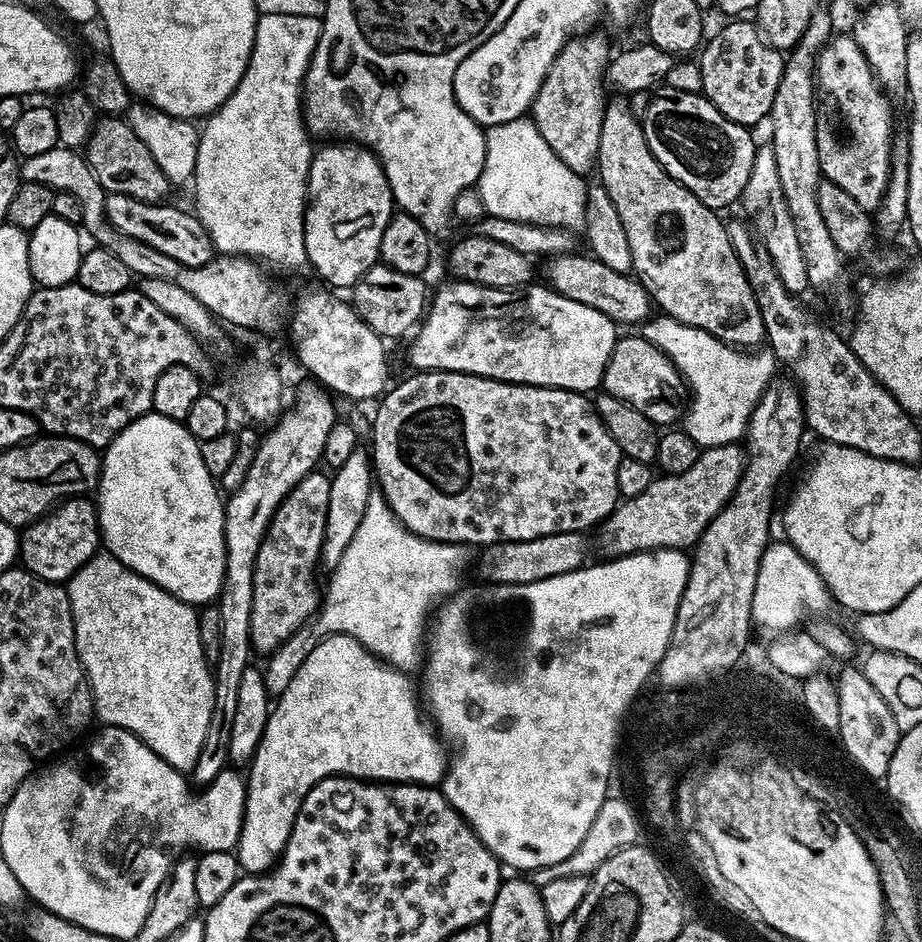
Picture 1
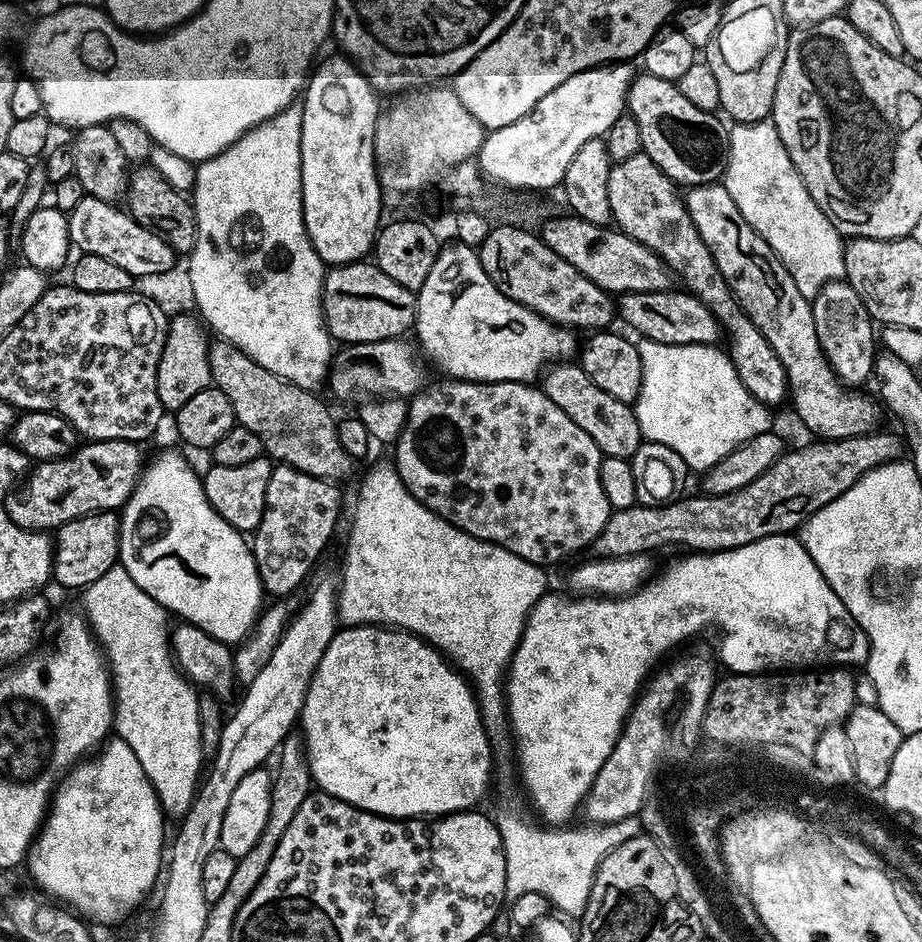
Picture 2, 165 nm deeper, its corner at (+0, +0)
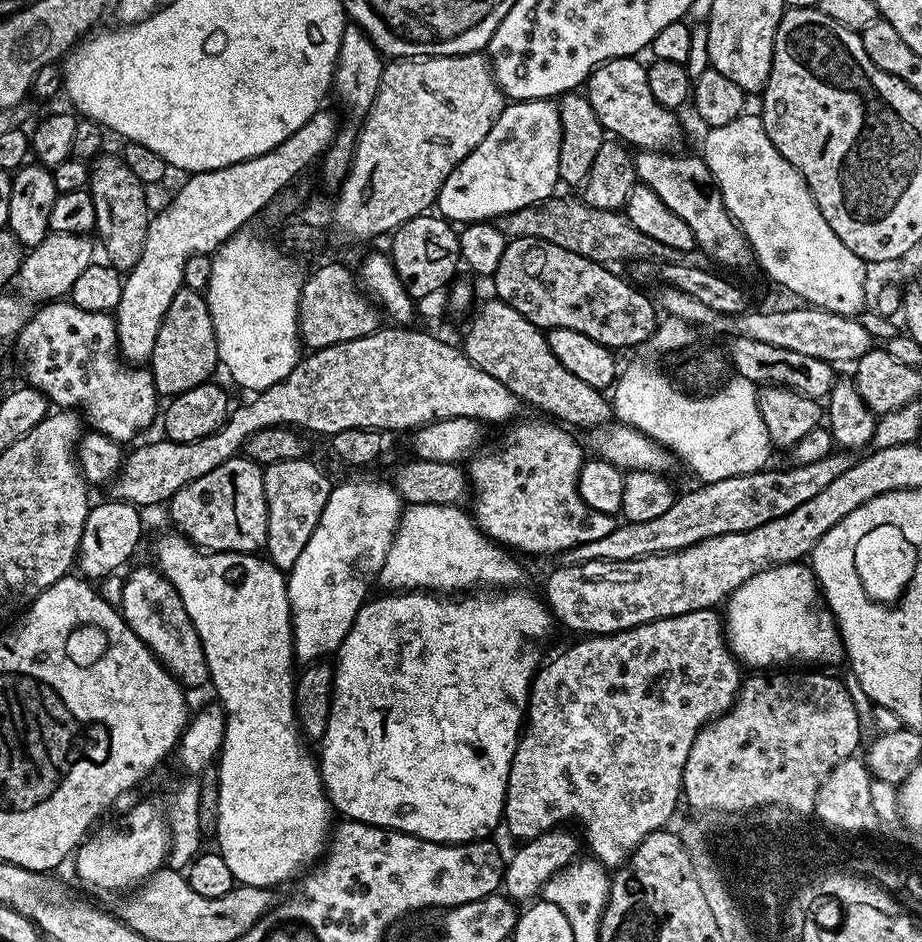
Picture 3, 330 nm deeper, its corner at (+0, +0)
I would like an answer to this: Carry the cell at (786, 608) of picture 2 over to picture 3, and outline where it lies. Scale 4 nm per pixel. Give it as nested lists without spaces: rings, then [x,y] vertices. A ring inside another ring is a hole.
[[[797,562],[795,564],[779,564],[773,568],[762,570],[758,574],[754,574],[746,582],[742,582],[742,586],[738,586],[738,590],[734,590],[731,596],[728,597],[726,603],[722,608],[722,627],[726,633],[728,647],[732,649],[732,655],[736,657],[741,665],[747,666],[749,664],[752,670],[776,670],[781,666],[796,666],[801,660],[801,665],[812,666],[815,660],[821,660],[824,664],[844,664],[846,660],[846,653],[844,651],[844,639],[840,636],[840,629],[836,627],[836,620],[832,617],[831,612],[827,607],[820,606],[816,609],[816,600],[818,604],[818,585],[816,577],[811,567],[805,566],[803,563]]]

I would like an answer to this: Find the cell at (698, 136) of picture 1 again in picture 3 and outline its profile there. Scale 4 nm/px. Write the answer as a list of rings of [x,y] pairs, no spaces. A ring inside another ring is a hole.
[[[623,56],[596,67],[586,81],[590,106],[594,106],[594,114],[598,114],[598,122],[602,122],[605,133],[633,149],[645,152],[679,149],[679,144],[686,137],[685,129],[680,129],[680,120],[676,117],[679,115],[673,109],[659,104],[654,94],[650,94],[647,67],[638,61],[631,56]]]

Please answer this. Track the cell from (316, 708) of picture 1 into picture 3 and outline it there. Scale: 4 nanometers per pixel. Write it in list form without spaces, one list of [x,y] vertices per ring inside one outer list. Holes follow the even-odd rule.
[[[423,590],[414,592],[402,592],[399,594],[380,594],[375,598],[369,599],[358,610],[358,614],[354,618],[354,626],[350,626],[350,630],[346,634],[346,638],[340,643],[338,651],[334,656],[334,667],[336,677],[334,678],[334,694],[332,695],[332,705],[330,706],[330,722],[326,722],[326,734],[322,743],[319,745],[318,763],[320,765],[320,776],[324,780],[324,790],[328,794],[329,800],[332,801],[332,807],[341,817],[349,820],[357,820],[363,824],[373,824],[379,828],[393,828],[399,832],[408,832],[411,836],[421,836],[430,842],[438,842],[439,844],[469,844],[471,840],[483,840],[491,837],[492,831],[496,827],[501,827],[504,818],[504,806],[508,798],[508,775],[510,774],[510,766],[512,759],[516,753],[516,742],[520,738],[522,725],[526,720],[528,711],[528,697],[532,682],[536,678],[536,673],[541,667],[540,651],[544,648],[544,643],[548,640],[548,635],[552,632],[552,624],[554,625],[554,617],[545,601],[539,595],[531,596],[528,592],[516,592],[520,590],[476,590],[471,594],[464,594],[461,600],[452,600],[448,594],[433,594]]]

